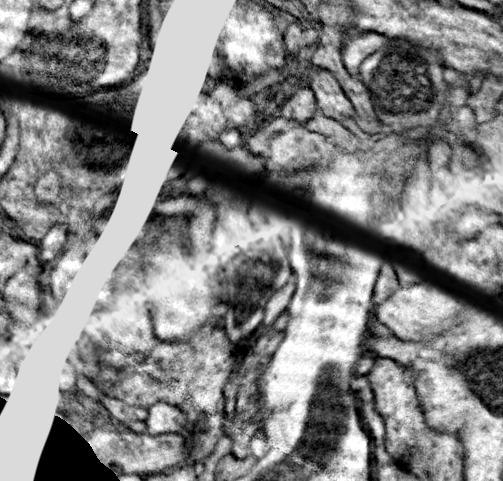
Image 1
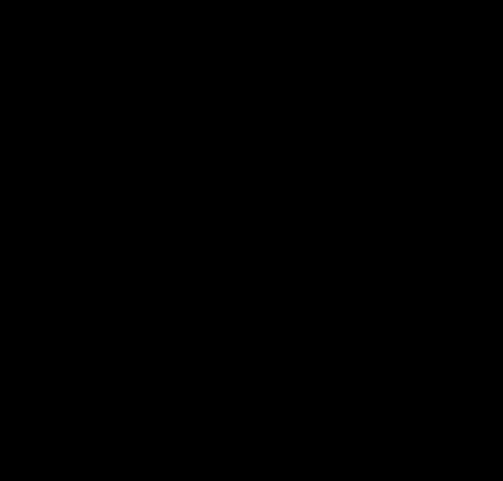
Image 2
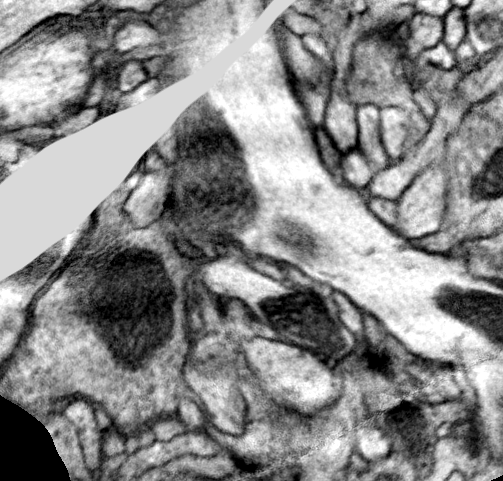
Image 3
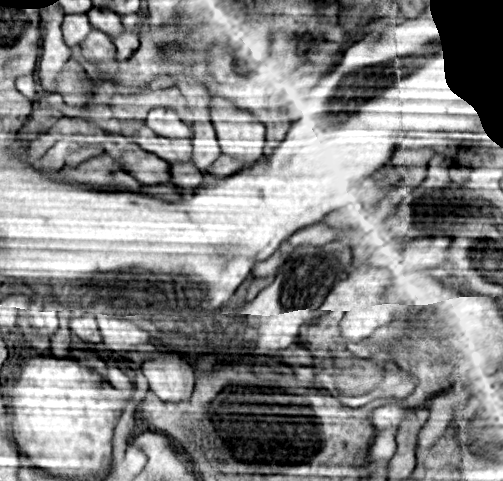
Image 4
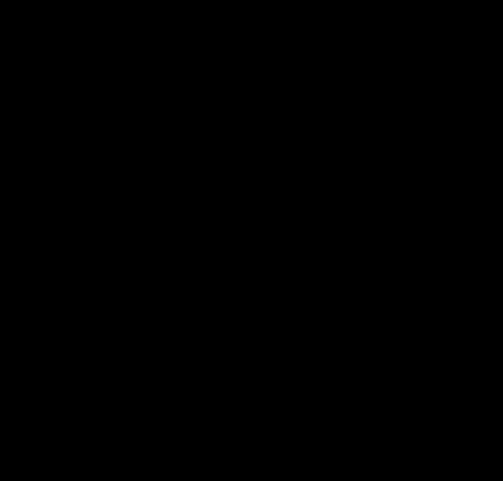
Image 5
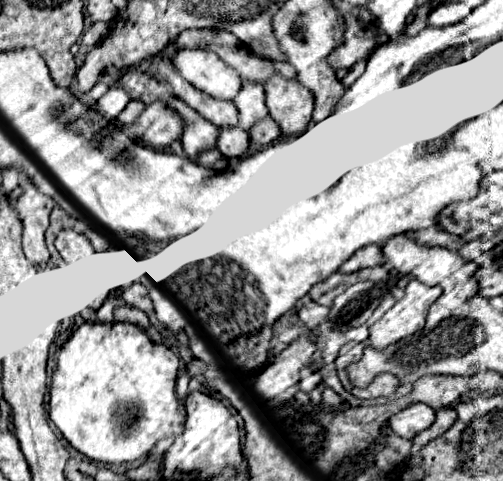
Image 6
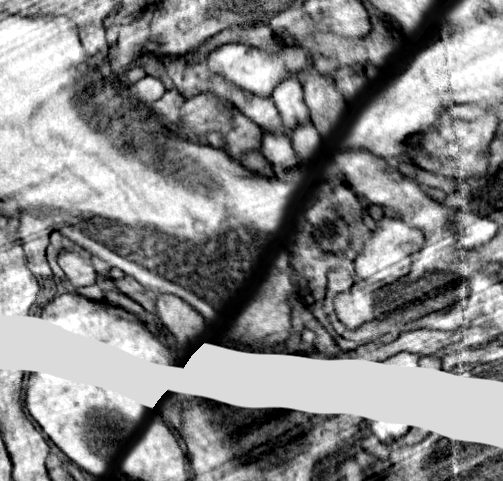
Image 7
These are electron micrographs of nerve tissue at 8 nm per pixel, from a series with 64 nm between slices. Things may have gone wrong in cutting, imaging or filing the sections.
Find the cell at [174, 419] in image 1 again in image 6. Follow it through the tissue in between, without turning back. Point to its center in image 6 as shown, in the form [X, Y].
[494, 283]

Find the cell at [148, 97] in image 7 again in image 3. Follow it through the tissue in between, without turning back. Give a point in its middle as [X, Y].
[301, 25]

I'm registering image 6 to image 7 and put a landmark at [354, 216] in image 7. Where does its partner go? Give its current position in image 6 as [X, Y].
[381, 289]

